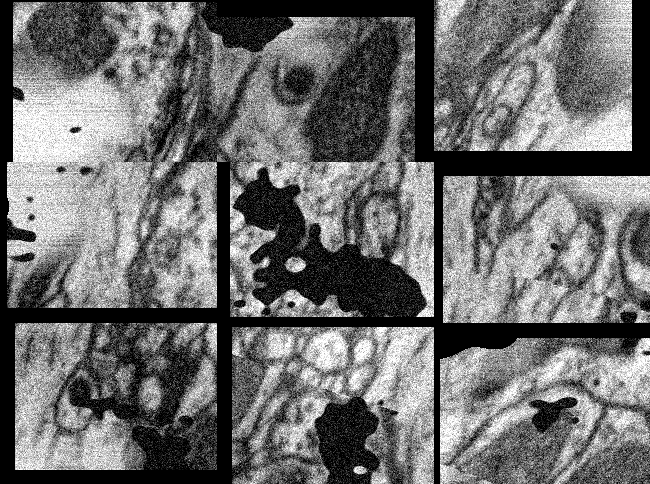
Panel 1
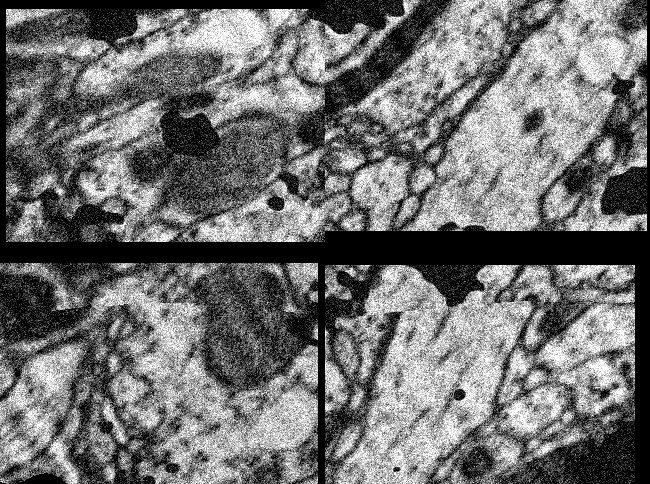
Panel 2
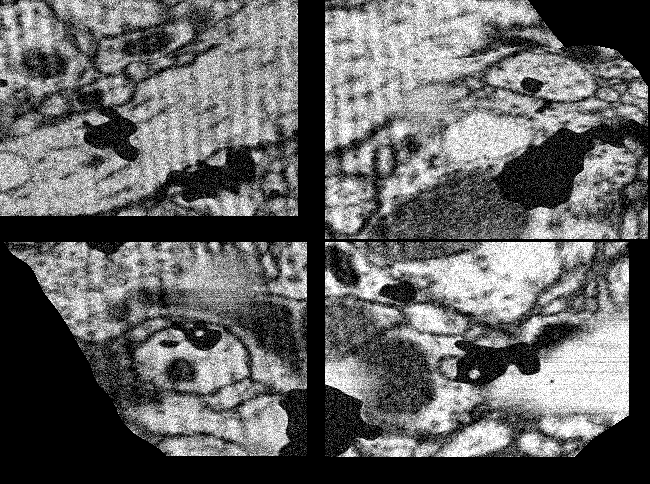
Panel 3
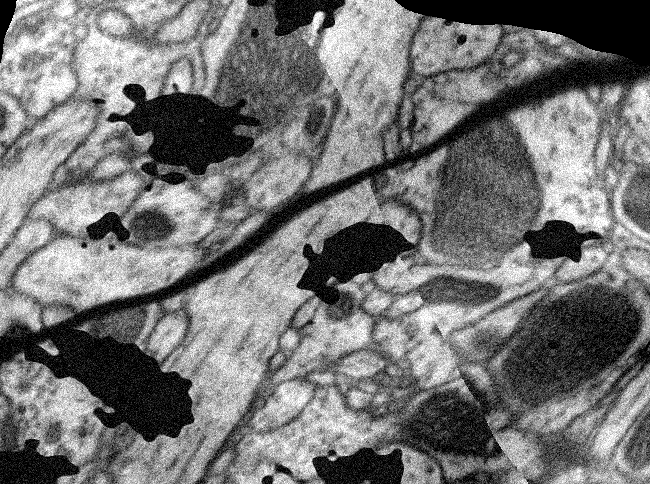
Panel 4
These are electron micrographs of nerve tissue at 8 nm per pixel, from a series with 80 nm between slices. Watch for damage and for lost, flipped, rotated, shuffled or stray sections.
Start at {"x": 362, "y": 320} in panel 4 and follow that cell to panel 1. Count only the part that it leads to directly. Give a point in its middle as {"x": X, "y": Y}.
{"x": 329, "y": 351}

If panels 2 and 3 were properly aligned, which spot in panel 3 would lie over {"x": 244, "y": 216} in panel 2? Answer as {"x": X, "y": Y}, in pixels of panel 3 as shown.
{"x": 348, "y": 279}

